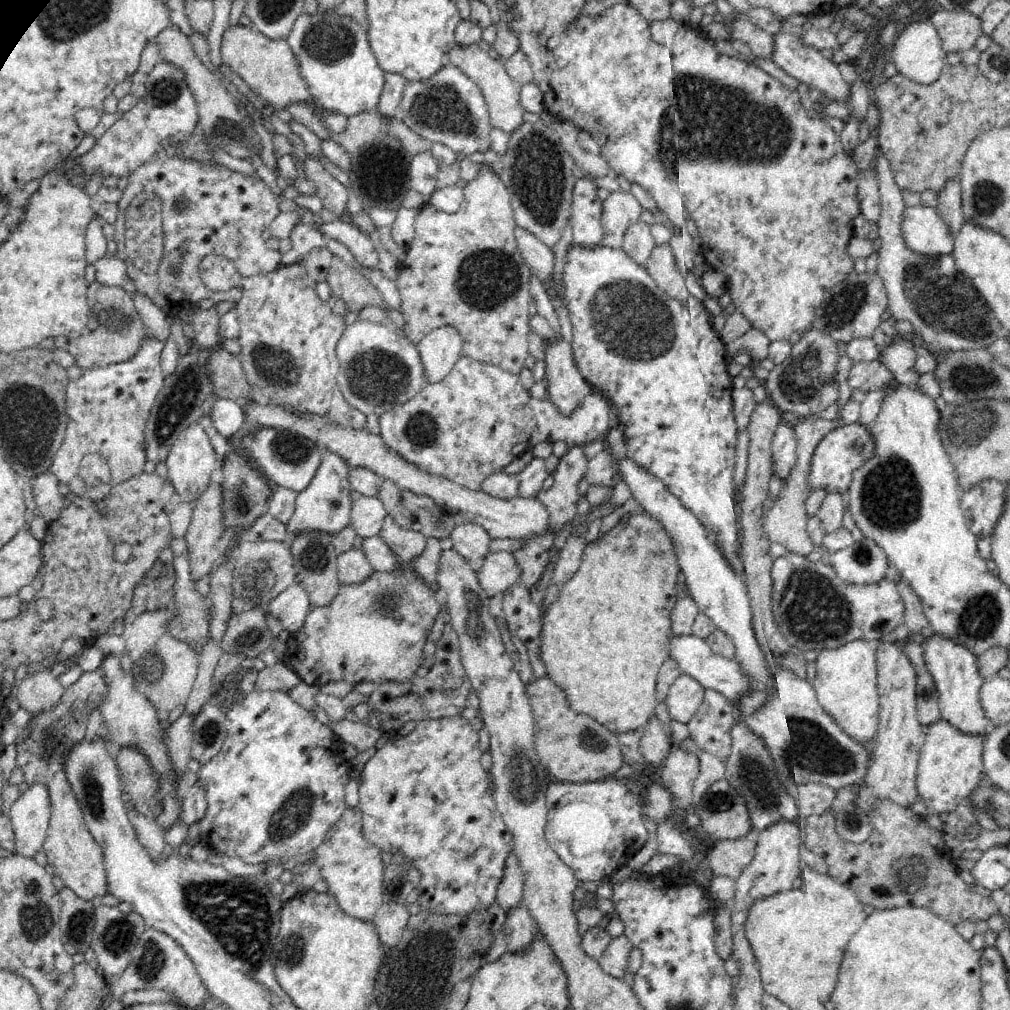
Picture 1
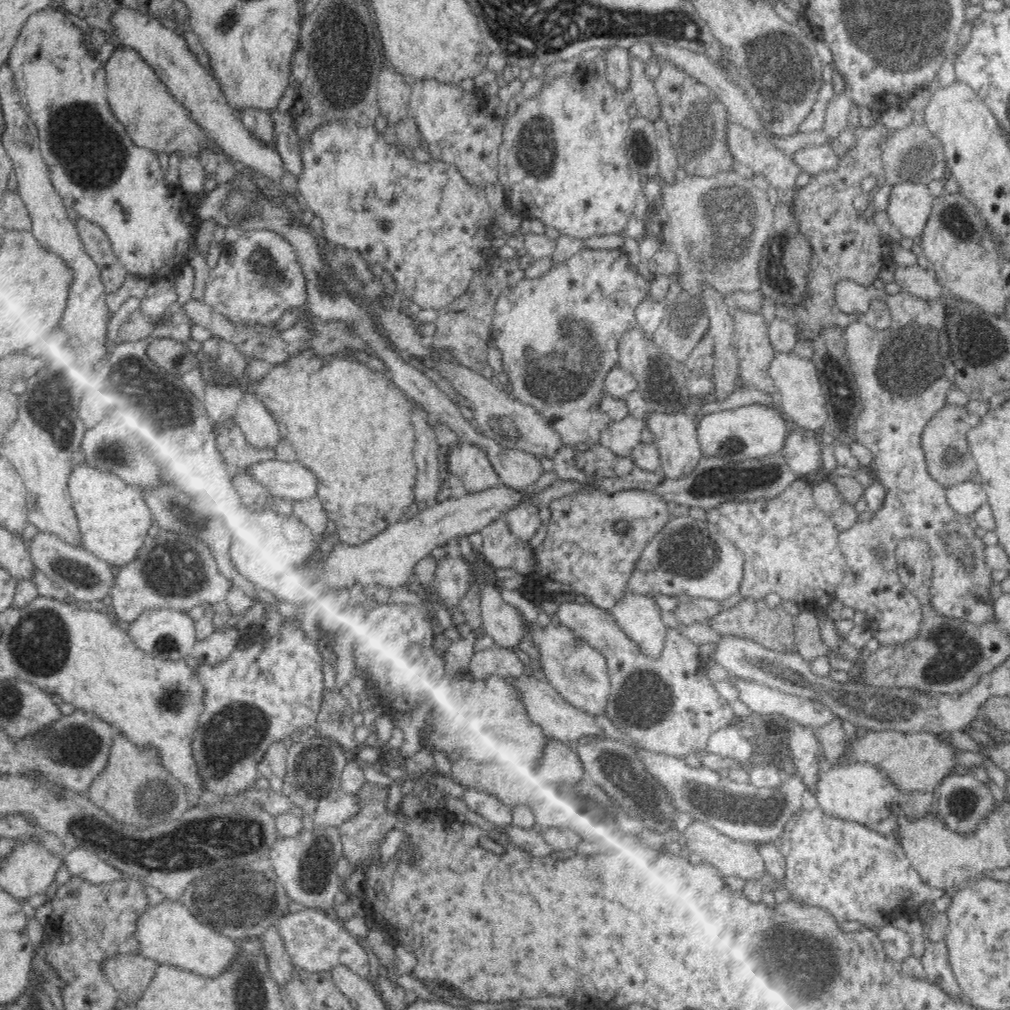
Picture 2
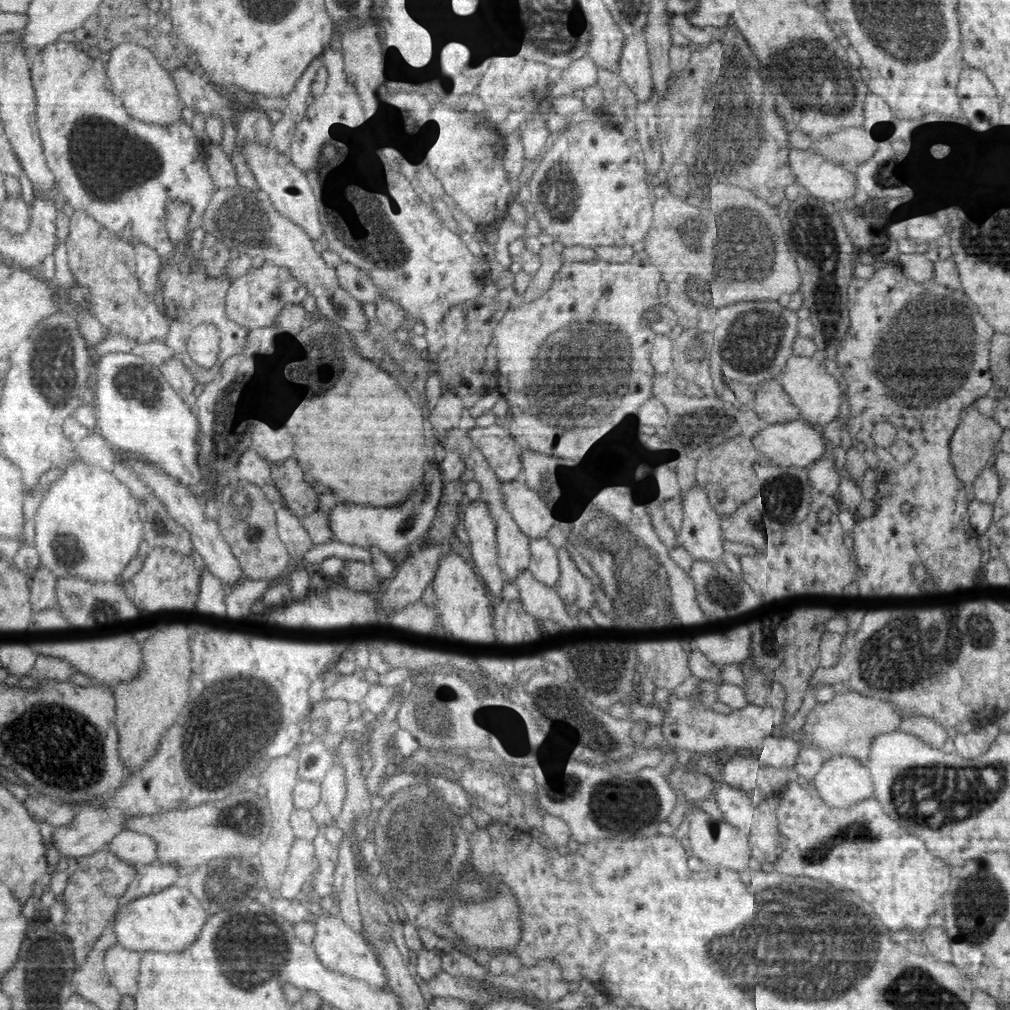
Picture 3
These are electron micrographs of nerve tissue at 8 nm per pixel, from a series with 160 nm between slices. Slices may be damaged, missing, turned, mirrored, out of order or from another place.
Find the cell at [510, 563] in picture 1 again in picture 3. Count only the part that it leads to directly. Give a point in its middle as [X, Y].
[482, 529]

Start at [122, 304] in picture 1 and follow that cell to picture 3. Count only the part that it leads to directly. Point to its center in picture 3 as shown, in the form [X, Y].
[974, 443]

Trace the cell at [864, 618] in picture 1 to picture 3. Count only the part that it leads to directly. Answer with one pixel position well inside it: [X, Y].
[166, 591]

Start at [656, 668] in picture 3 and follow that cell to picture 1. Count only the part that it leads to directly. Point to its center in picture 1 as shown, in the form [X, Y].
[439, 350]

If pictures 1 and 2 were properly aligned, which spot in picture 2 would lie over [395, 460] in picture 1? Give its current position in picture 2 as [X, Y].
[624, 491]

